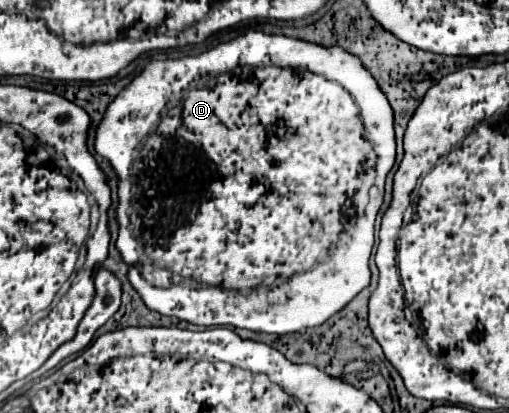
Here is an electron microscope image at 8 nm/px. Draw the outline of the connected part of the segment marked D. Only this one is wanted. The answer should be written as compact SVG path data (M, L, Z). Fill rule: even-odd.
M247 27L242 33L229 41L219 42L211 49L199 54L184 55L177 60L149 62L147 68L109 104L105 118L97 128L95 150L101 156L105 156L117 170L119 179L119 205L115 208L116 221L119 225L117 248L123 260L129 264L131 284L133 288L137 288L147 308L157 310L163 316L177 316L197 326L235 326L235 328L247 328L253 332L289 334L289 332L299 332L299 330L323 324L329 316L345 308L371 282L369 256L375 242L373 224L383 202L385 176L395 162L393 108L389 106L387 96L379 90L373 76L365 72L365 66L361 64L361 60L339 46L323 48L319 44L309 44L309 42L301 42L301 40L293 40L285 36L269 36L255 27ZM249 64L257 64L257 66L277 64L281 68L277 66L257 68ZM373 184L379 184L379 198L369 196L369 190L373 188Z

